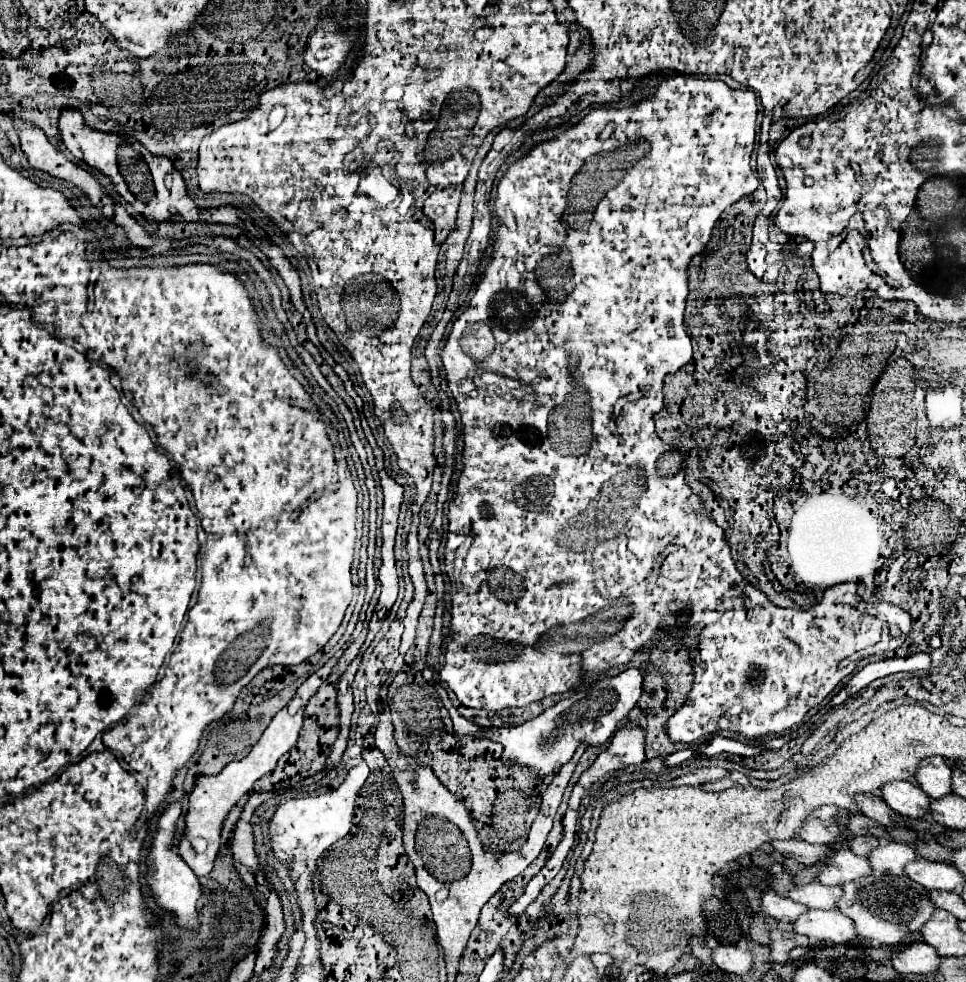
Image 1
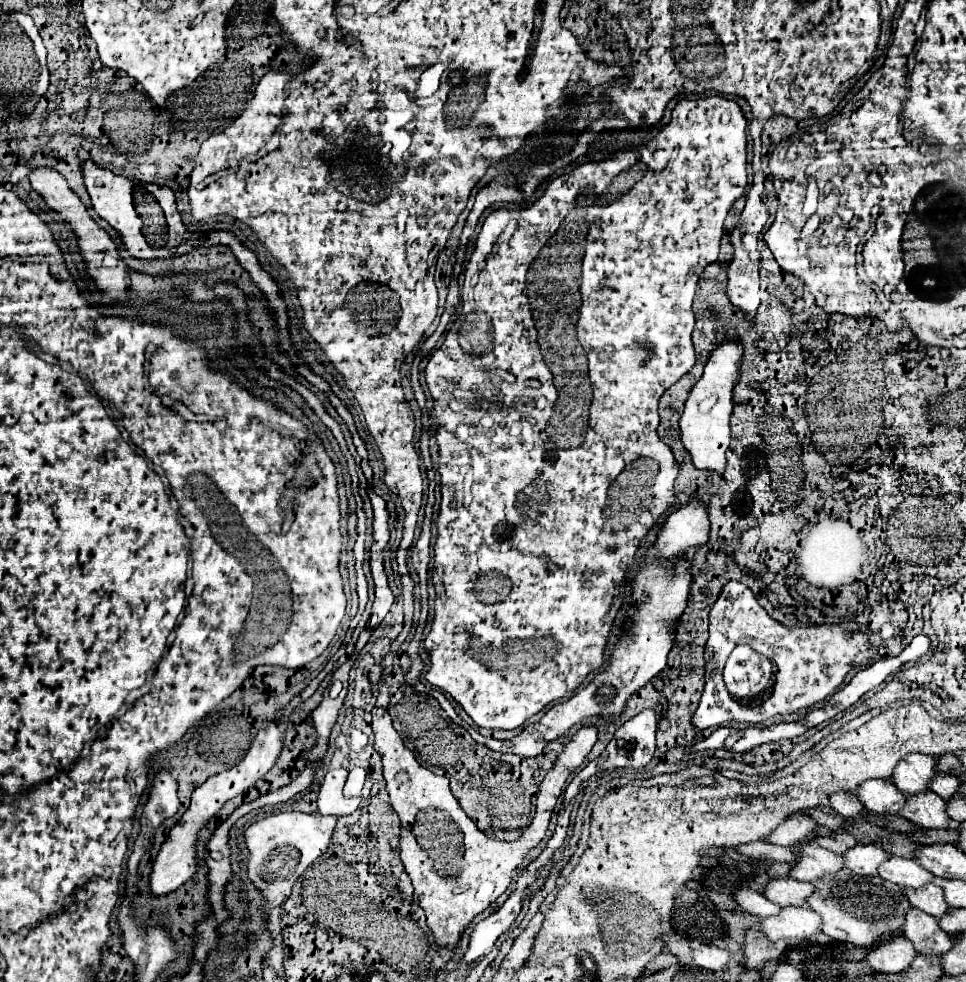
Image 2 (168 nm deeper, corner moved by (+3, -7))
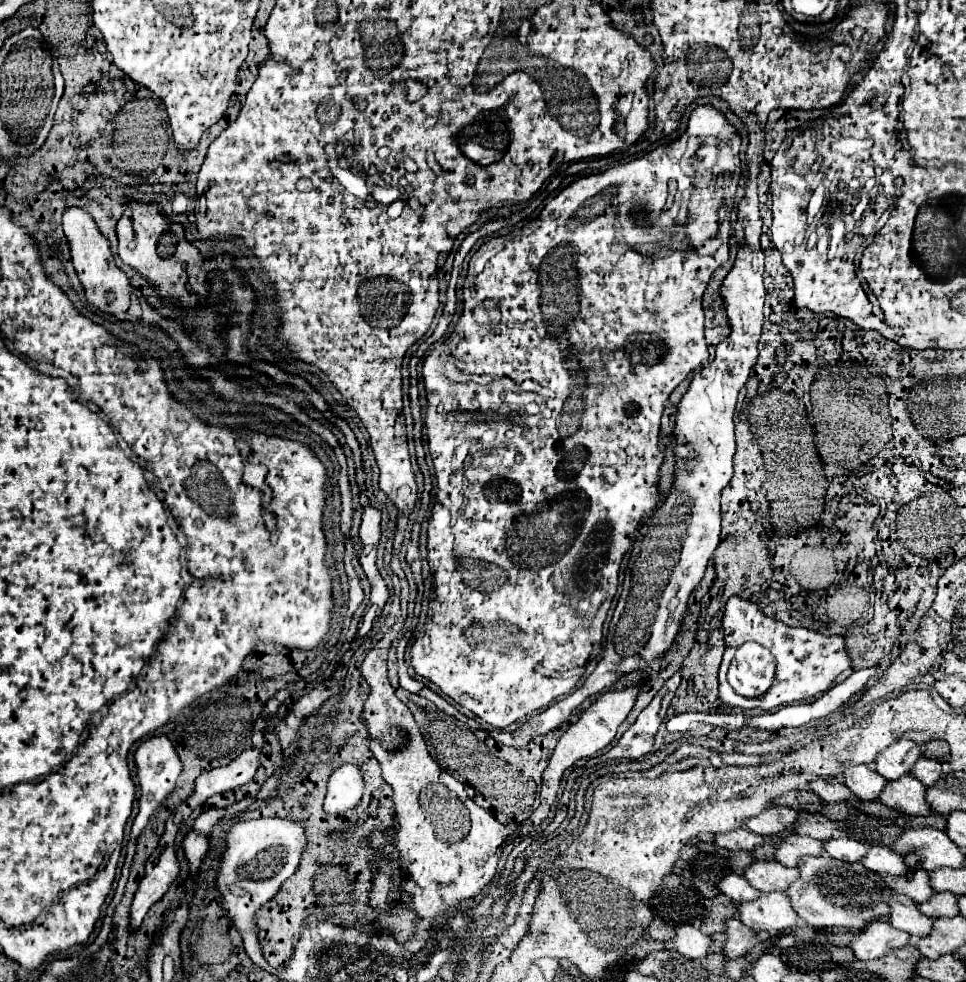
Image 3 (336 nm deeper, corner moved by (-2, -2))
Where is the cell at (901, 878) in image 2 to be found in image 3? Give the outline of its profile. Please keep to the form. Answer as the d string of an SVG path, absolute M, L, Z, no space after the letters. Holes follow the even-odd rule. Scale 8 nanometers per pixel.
M870 847L868 855L862 859L862 865L876 871L876 873L884 873L884 875L906 875L910 873L910 869L906 867L906 861L892 851L890 847Z

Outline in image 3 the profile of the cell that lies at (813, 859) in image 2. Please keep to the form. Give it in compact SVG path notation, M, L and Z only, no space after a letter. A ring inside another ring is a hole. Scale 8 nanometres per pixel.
M788 835L776 851L776 861L780 861L786 867L800 867L802 857L806 857L806 855L824 855L822 845L824 845L822 841L812 839L812 837Z

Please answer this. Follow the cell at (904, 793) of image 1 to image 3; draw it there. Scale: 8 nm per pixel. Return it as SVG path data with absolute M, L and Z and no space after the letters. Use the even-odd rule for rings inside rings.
M856 765L844 771L844 783L858 799L878 801L888 779L878 775L878 771L870 769L868 765Z

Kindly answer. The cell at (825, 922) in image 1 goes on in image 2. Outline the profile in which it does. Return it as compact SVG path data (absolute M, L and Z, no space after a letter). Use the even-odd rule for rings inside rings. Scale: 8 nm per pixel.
M799 906L781 908L781 912L777 916L771 916L771 918L765 918L759 922L759 930L769 940L811 938L813 934L819 932L819 926L821 926L821 918L813 910L799 908Z

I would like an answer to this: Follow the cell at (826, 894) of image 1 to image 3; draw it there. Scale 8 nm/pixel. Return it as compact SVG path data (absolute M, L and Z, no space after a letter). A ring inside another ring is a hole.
M754 861L744 877L752 883L752 887L760 889L760 891L786 891L786 887L790 887L790 883L794 883L794 879L798 879L798 871L796 869L788 869L778 861Z

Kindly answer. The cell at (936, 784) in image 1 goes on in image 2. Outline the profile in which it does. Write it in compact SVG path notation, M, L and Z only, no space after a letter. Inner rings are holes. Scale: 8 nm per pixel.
M909 754L905 756L893 770L893 784L903 794L917 794L927 790L929 776L935 772L935 758L925 754Z

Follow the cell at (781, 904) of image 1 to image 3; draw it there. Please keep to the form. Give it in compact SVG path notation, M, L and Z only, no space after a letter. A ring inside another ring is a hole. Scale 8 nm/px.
M726 875L722 881L720 881L720 891L724 895L728 895L732 901L736 903L742 903L742 901L750 901L750 899L758 899L760 891L754 889L744 877L740 875Z

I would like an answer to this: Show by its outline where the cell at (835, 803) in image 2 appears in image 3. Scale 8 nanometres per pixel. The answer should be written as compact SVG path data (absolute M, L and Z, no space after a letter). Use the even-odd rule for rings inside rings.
M838 779L812 781L810 789L826 803L840 803L840 801L848 801L852 797L852 791Z

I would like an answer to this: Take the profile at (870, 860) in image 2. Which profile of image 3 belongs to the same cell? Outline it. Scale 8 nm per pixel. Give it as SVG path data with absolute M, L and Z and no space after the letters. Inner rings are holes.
M834 837L830 841L824 841L824 853L840 861L862 861L862 855L866 855L866 851L868 847L852 837Z

